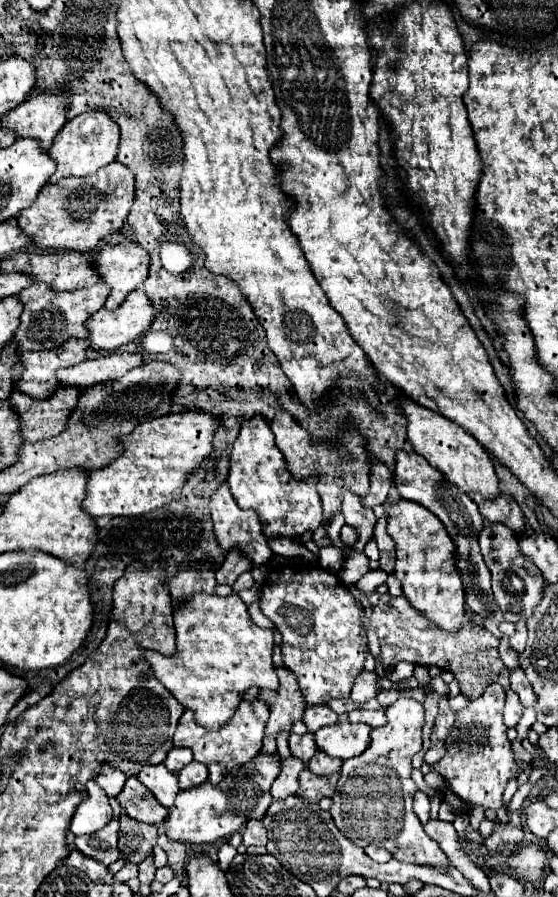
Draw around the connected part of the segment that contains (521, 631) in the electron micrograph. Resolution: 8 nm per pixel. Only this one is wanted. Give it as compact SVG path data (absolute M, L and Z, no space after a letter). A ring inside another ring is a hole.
M516 622L516 632L514 636L510 638L510 646L516 650L516 652L522 652L524 650L524 644L526 644L526 622Z

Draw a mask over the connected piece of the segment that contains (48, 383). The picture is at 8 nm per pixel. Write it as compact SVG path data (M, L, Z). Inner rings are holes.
M70 340L54 350L40 350L40 352L26 352L18 356L18 366L22 368L22 378L14 382L14 390L44 400L50 396L58 386L56 370L64 366L74 366L86 358L88 340Z

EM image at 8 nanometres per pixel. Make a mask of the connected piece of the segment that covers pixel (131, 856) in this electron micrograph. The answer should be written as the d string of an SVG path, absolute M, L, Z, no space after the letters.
M126 810L120 814L120 850L124 858L128 858L132 864L140 864L148 852L156 846L156 826L142 824L132 818L128 818Z

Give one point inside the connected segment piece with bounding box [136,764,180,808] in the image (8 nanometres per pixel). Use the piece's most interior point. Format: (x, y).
(162, 783)

